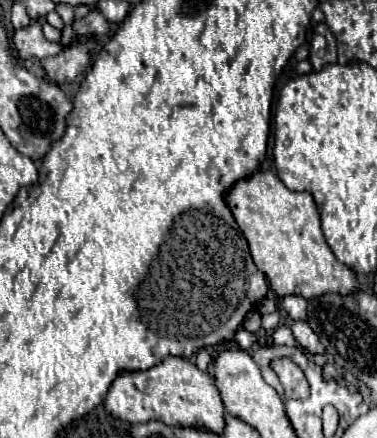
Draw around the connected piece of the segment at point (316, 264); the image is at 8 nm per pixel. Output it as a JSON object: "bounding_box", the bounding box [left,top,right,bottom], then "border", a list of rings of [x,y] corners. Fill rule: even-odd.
{"bounding_box":[225,171,361,301],"border":[[[257,171],[249,179],[235,183],[225,199],[233,211],[233,217],[239,225],[239,229],[243,231],[245,239],[249,241],[249,249],[251,249],[255,265],[259,267],[259,271],[263,271],[267,275],[271,289],[275,291],[277,297],[299,295],[309,301],[309,299],[321,297],[325,293],[355,295],[361,291],[355,273],[347,265],[339,263],[335,259],[333,251],[329,249],[329,245],[323,237],[323,231],[321,231],[321,213],[319,213],[319,207],[311,193],[289,191],[273,171]]]}

